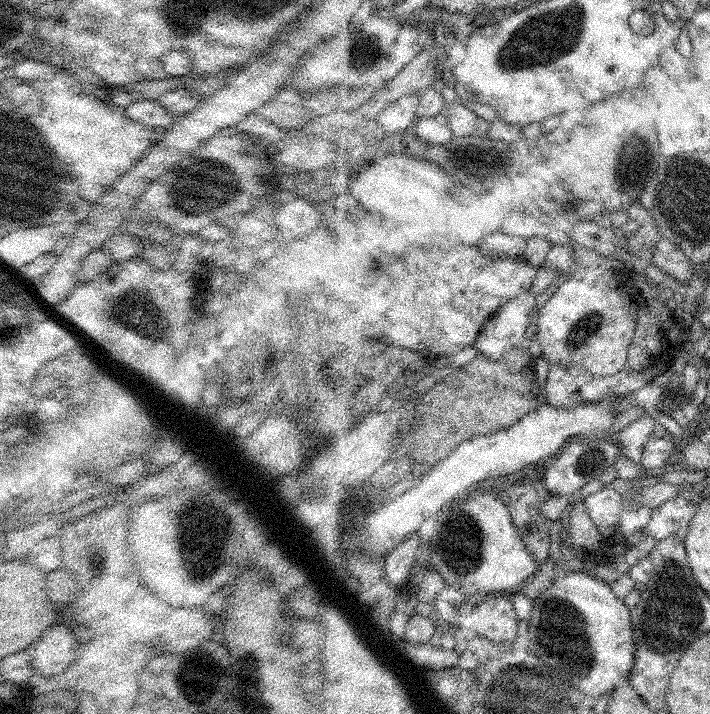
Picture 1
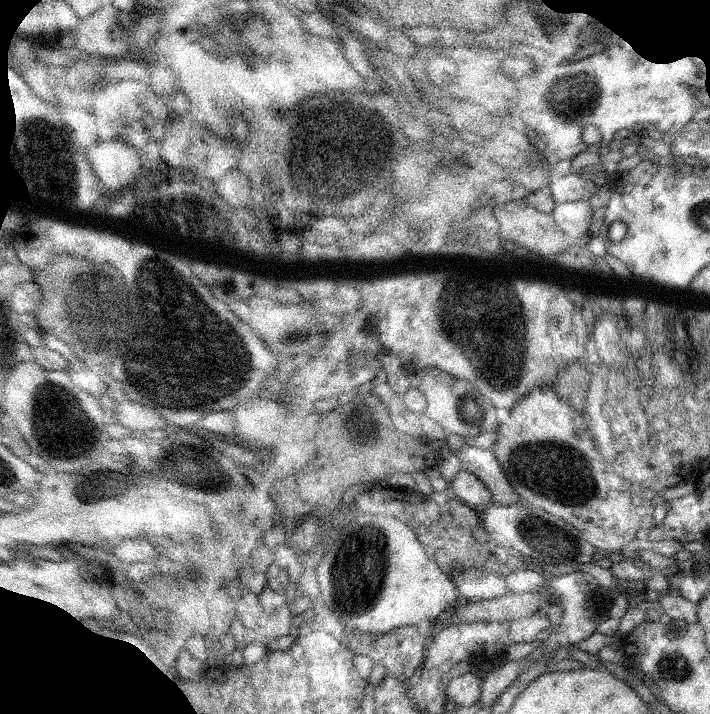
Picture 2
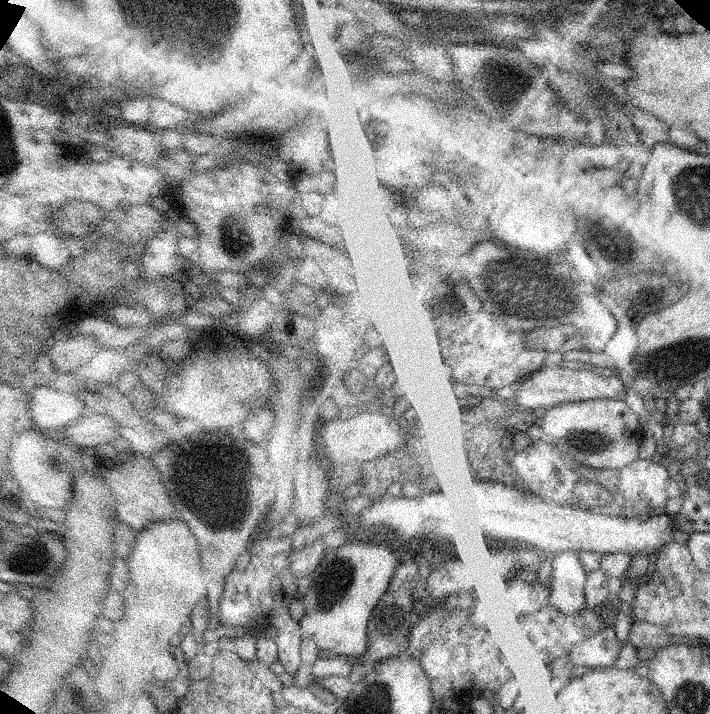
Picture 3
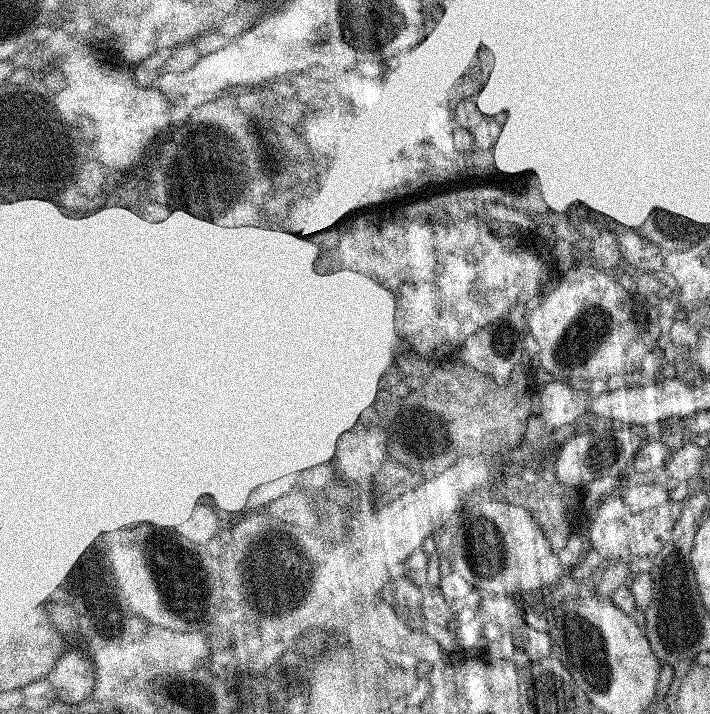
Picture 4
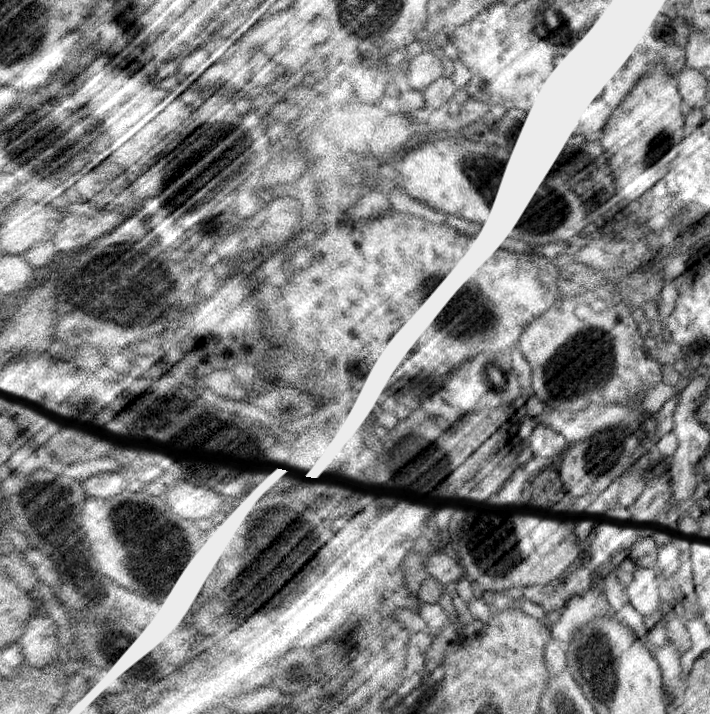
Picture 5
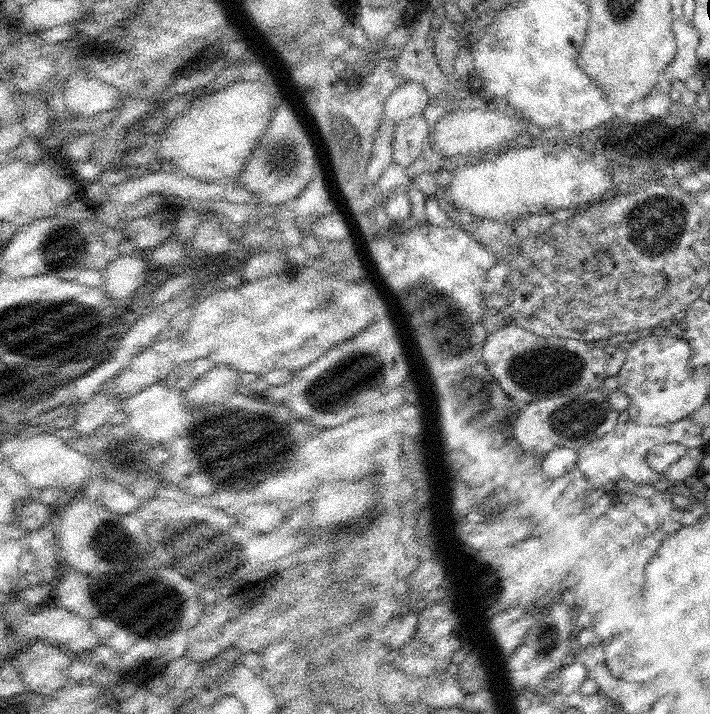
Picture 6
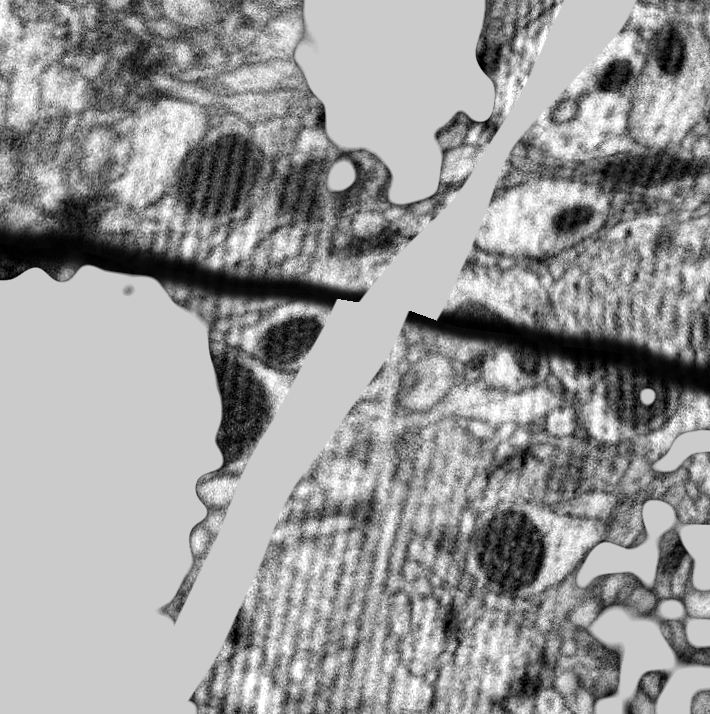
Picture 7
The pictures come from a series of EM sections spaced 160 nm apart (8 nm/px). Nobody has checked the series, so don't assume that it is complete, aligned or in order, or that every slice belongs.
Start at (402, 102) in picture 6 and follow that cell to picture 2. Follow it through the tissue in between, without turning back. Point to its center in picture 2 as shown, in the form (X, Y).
(577, 187)

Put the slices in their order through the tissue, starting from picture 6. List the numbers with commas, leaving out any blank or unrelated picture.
6, 7, 2, 5, 4, 1, 3

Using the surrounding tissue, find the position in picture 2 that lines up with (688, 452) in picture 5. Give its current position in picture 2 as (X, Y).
(615, 589)

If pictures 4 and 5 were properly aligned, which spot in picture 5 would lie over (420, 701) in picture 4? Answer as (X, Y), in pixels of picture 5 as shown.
(421, 690)

